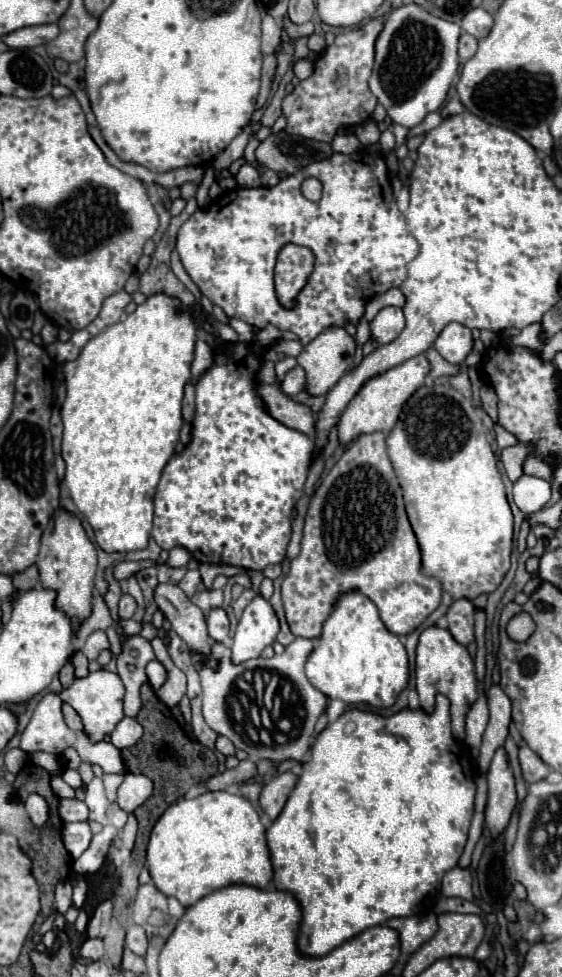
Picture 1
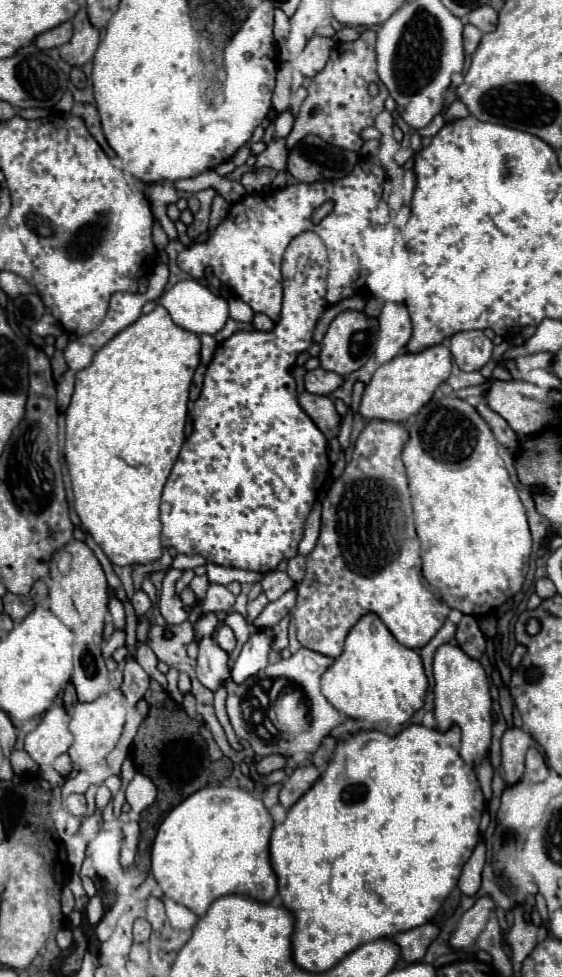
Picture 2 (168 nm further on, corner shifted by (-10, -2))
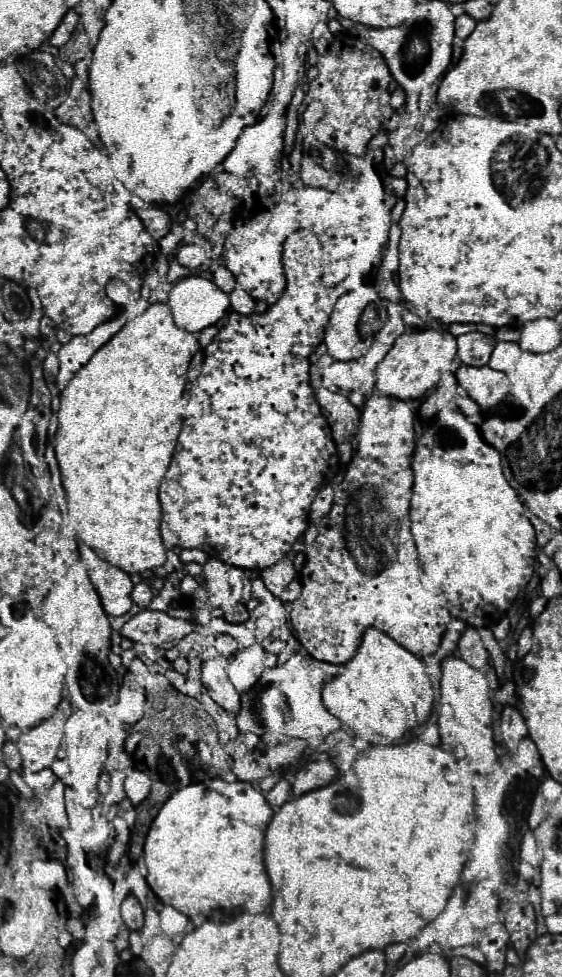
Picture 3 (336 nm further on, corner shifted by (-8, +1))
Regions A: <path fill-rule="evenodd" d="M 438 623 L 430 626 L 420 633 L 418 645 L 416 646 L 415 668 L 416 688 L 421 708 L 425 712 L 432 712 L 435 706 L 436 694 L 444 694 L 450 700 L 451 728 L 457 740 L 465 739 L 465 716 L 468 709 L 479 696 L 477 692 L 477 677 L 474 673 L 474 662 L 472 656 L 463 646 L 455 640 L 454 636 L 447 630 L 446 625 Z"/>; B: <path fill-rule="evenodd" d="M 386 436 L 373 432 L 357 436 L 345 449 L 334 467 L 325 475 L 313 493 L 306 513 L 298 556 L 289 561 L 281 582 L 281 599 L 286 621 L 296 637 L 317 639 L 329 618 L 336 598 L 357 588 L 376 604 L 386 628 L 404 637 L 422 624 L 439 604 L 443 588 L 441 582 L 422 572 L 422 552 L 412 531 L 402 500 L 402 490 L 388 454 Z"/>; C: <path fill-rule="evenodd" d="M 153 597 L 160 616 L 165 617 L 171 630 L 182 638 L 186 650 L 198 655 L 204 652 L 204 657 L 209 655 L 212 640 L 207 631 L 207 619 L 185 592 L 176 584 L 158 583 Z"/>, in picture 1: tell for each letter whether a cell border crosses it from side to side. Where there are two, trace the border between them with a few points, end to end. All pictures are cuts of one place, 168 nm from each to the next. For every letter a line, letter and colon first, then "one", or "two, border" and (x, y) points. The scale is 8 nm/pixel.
A: one
B: one
C: one

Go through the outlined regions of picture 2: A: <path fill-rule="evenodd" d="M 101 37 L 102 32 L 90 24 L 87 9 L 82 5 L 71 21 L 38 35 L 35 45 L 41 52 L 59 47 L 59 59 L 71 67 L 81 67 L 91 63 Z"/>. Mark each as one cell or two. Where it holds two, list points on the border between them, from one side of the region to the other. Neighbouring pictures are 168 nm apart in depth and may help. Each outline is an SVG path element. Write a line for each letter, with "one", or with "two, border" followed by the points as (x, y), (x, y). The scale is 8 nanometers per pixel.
A: two, border (71, 20), (71, 36), (59, 47)

